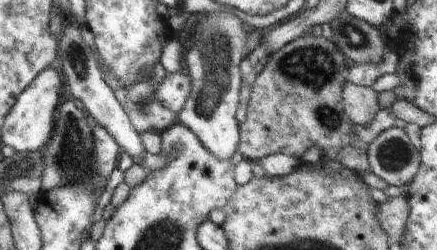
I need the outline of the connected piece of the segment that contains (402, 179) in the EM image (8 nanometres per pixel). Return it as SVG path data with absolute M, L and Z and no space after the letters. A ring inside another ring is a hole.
M394 125L371 138L367 153L370 171L397 187L411 183L421 163L409 136Z

